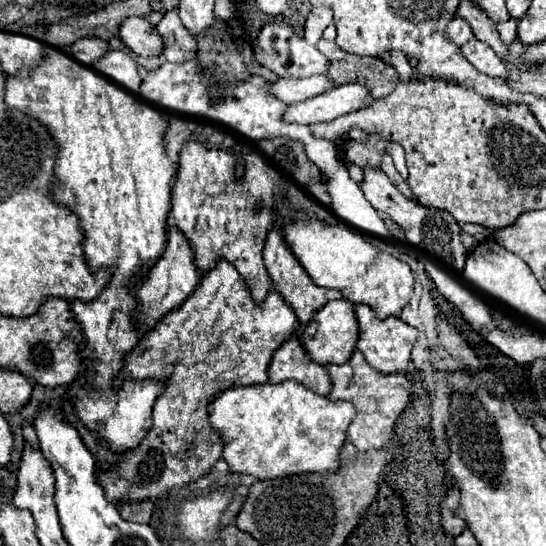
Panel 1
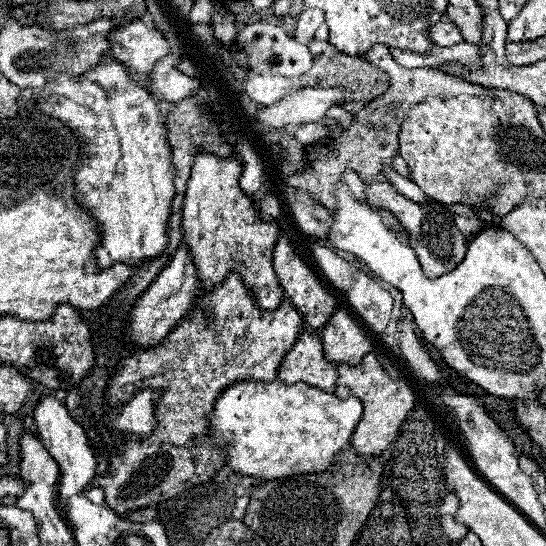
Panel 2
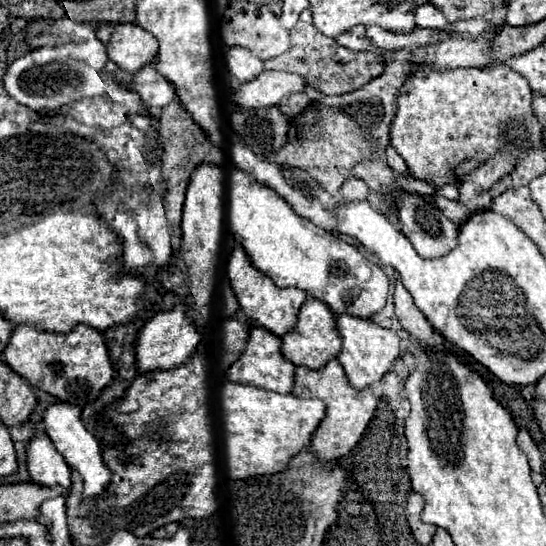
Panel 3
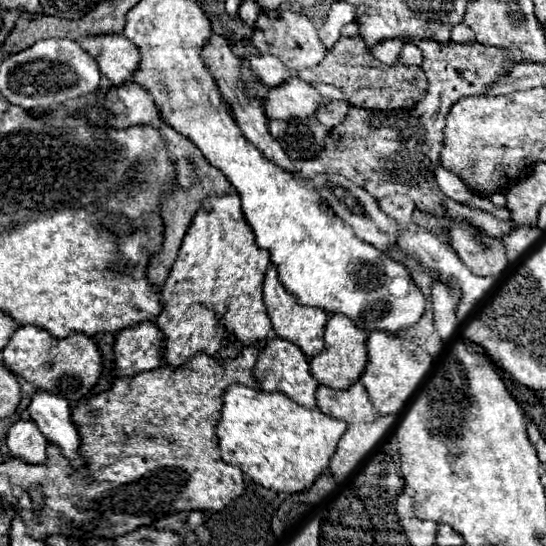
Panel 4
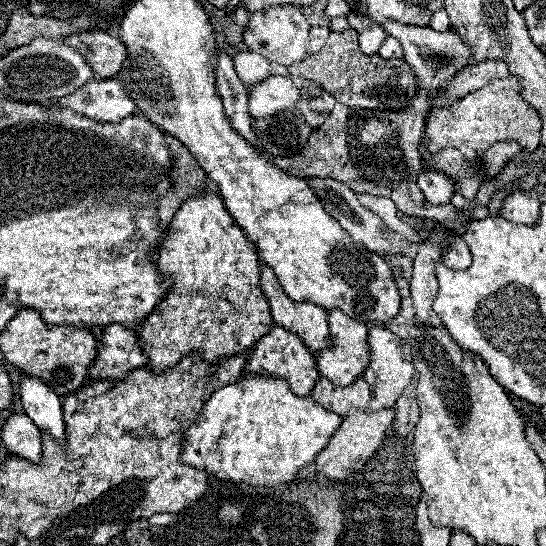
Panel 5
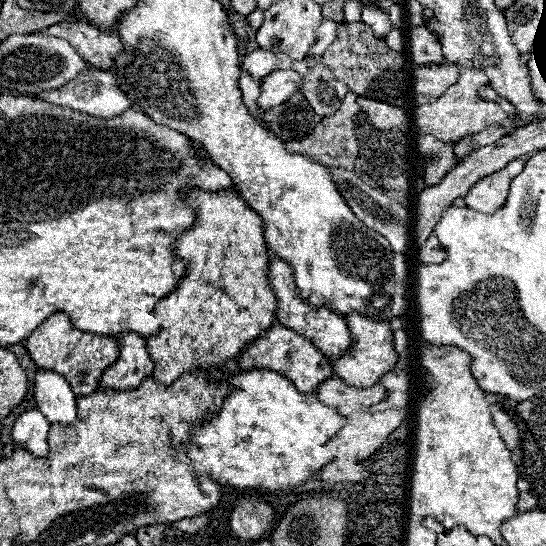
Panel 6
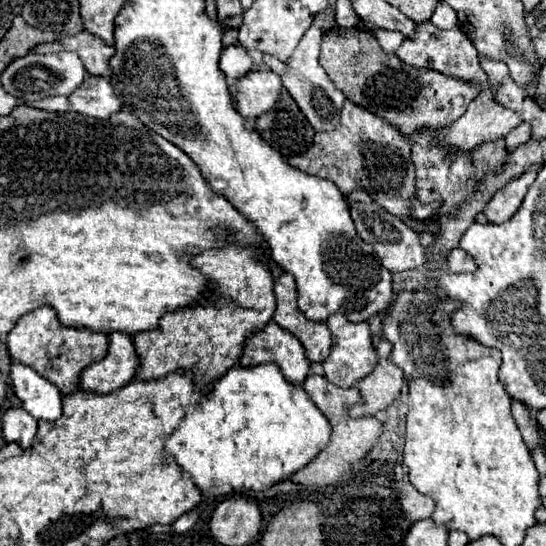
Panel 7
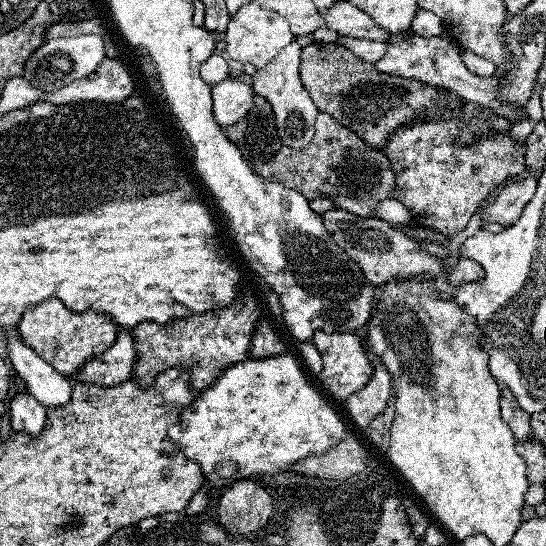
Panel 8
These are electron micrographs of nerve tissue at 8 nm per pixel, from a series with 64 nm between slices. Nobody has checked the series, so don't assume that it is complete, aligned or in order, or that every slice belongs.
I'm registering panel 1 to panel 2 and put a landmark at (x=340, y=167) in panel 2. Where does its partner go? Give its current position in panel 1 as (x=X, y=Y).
(x=348, y=169)

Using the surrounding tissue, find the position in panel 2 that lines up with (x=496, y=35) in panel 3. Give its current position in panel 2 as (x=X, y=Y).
(x=498, y=53)

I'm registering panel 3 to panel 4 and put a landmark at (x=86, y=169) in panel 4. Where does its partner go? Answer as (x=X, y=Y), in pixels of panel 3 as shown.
(x=105, y=169)

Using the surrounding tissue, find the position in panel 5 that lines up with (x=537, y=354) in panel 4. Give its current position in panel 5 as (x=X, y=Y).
(x=535, y=368)

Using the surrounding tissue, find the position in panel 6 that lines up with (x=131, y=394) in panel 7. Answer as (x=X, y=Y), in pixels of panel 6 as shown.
(x=142, y=397)

